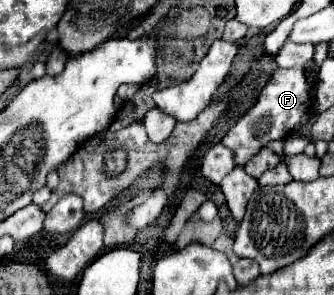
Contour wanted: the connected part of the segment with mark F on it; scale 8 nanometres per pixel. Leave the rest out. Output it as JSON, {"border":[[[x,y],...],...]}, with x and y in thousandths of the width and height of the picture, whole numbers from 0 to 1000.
{"border":[[[868,227],[868,234],[826,234],[808,261],[802,288],[784,302],[766,356],[671,458],[665,485],[701,512],[701,539],[713,559],[737,559],[737,546],[778,512],[784,492],[820,471],[850,471],[868,458],[910,403],[910,390],[934,363],[928,329],[928,275],[916,261],[910,227]]]}

